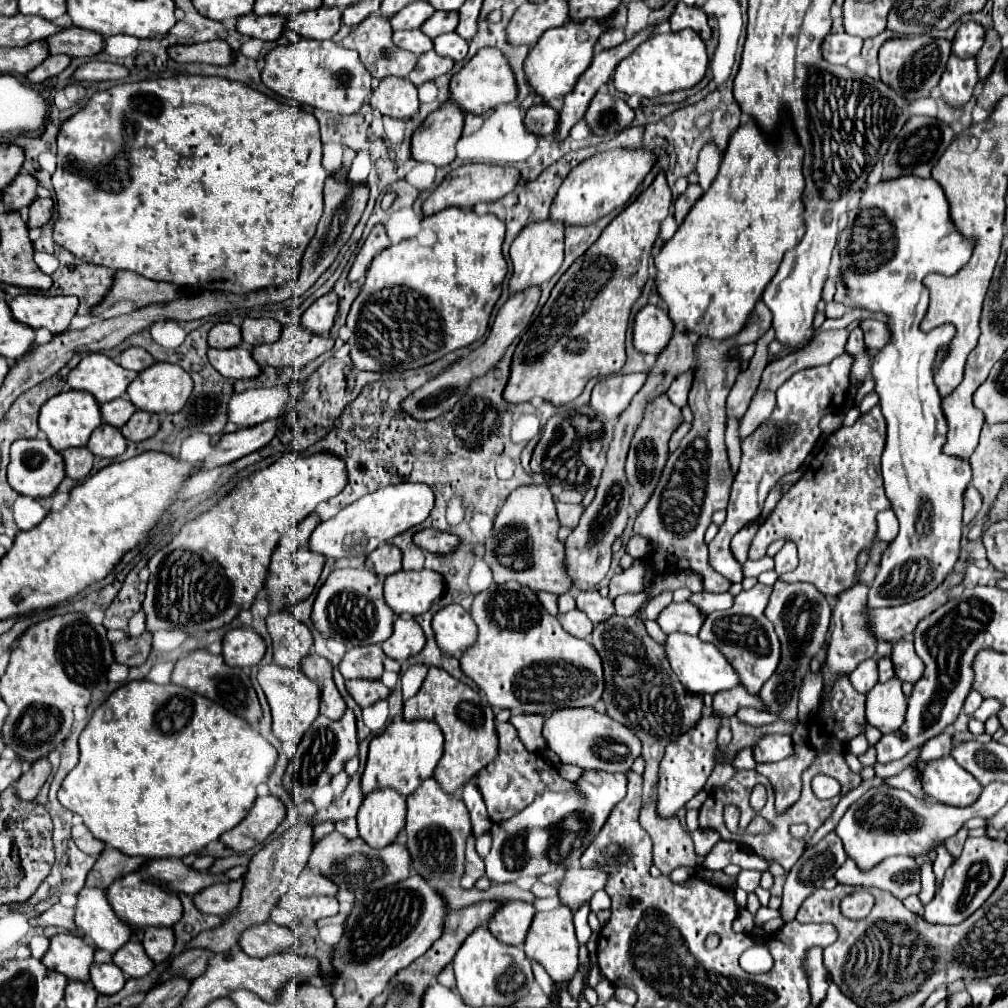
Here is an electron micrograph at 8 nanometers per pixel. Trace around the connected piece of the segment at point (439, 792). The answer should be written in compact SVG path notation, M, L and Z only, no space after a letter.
M431 777L425 783L419 785L419 789L407 797L407 825L405 825L405 845L409 849L411 855L411 867L423 875L429 883L439 881L441 883L451 883L463 877L465 873L465 843L467 837L471 837L471 821L469 821L469 811L465 807L465 803L459 797L447 795L443 793L443 789L439 787L439 783Z

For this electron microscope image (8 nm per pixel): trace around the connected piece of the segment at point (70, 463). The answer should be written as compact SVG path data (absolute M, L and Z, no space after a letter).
M71 447L71 449L65 449L61 455L65 459L67 477L75 481L83 481L89 475L93 467L93 455L91 451L87 451L87 447Z

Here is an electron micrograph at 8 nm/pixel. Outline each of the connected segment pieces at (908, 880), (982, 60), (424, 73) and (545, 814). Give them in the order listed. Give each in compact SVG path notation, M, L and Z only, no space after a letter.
M889 857L871 871L859 871L853 859L847 859L837 871L835 879L841 885L877 887L893 893L897 899L919 893L919 873L913 857Z
M987 29L985 43L979 49L979 53L975 55L975 59L977 59L977 71L979 71L979 79L981 81L991 73L993 63L995 63L995 59L997 59L999 53L1001 53L1001 37L999 37L999 33L995 29Z
M427 51L427 53L423 53L419 57L415 69L409 75L409 81L419 87L425 81L431 81L431 79L435 79L435 77L439 77L443 73L449 73L451 67L453 67L453 61L451 59L441 57L435 51Z
M585 771L577 781L583 801L579 795L559 795L559 793L543 793L531 803L531 807L525 807L519 815L507 819L507 823L495 823L491 827L493 835L493 847L489 851L489 859L485 857L485 875L493 883L513 883L519 877L539 877L543 873L555 871L555 869L569 869L579 863L579 857L587 849L587 845L595 839L595 835L601 831L609 811L613 805L617 805L627 791L627 777L623 773L609 775L607 771Z

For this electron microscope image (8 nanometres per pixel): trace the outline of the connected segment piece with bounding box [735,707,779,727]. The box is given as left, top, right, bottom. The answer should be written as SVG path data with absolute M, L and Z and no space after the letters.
M743 707L743 709L739 709L735 715L739 717L739 721L749 723L749 725L755 725L755 727L767 725L767 723L773 723L773 721L779 719L777 715L769 715L769 713L763 713L763 711L759 711L759 709L753 709L753 707Z

